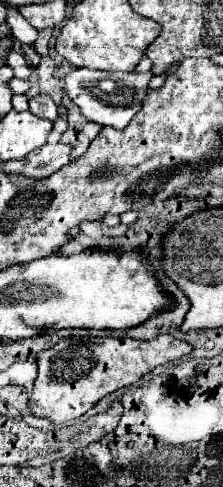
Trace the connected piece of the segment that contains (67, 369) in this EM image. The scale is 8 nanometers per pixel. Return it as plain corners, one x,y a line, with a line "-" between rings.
163,333
151,341
137,341
131,337
67,337
55,347
37,355
39,375
29,397
29,409
35,417
47,417
63,423
87,413
105,395
129,387
157,365
189,355
193,347
185,341

